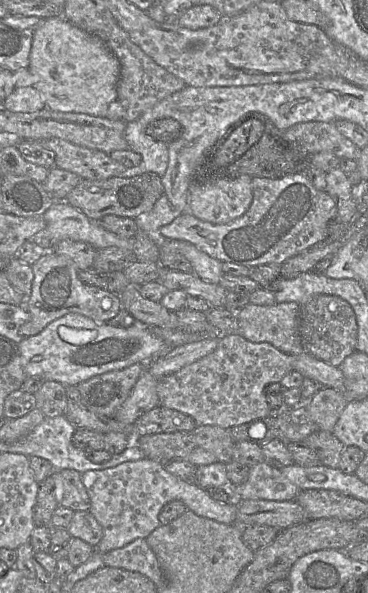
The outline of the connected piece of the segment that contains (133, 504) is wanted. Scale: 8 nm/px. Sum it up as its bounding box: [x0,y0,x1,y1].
[81,460,237,553]

